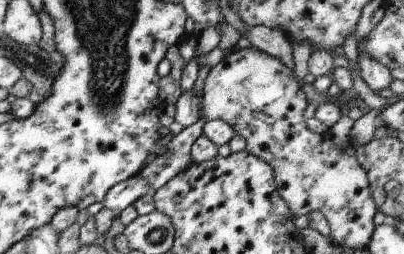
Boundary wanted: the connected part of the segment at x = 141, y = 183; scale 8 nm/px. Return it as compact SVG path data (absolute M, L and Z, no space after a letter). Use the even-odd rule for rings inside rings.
M141 175L132 176L126 181L116 184L107 192L103 206L114 212L122 211L131 206L136 200L147 194L149 185Z

